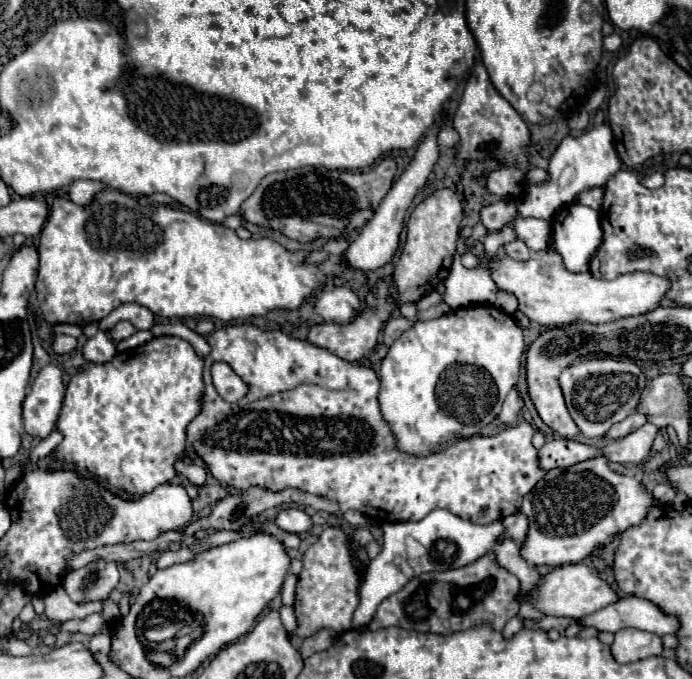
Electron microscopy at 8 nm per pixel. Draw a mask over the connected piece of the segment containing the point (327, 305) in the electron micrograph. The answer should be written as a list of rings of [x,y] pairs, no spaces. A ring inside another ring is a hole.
[[[335,286],[335,288],[323,290],[317,296],[315,310],[327,322],[349,324],[363,310],[363,302],[359,300],[359,296],[351,288],[347,288],[347,286]]]

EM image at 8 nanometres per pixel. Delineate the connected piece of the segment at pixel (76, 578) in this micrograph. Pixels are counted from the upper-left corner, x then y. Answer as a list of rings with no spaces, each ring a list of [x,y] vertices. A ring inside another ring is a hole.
[[[93,562],[85,568],[73,570],[63,576],[63,588],[73,602],[105,600],[117,586],[119,572],[115,562]]]

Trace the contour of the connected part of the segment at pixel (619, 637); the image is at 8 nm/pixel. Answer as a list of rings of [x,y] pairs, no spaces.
[[[623,628],[615,634],[615,642],[611,644],[611,652],[617,662],[637,662],[641,658],[659,656],[663,652],[663,640],[657,634],[643,632],[637,628]]]

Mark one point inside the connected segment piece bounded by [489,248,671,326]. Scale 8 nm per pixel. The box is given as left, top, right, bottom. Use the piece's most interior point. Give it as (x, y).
(550, 295)

